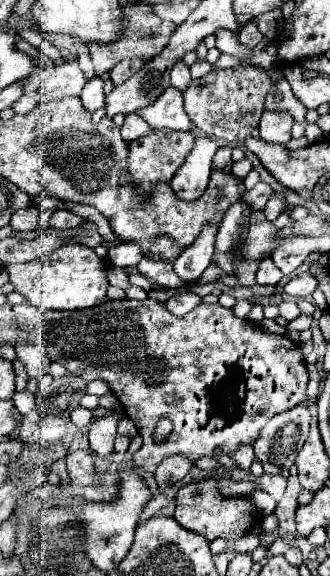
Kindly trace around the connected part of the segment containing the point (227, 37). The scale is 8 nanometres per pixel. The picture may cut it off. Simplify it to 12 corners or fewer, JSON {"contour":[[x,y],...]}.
{"contour":[[218,31],[216,47],[240,59],[252,51],[240,47],[236,33]]}

